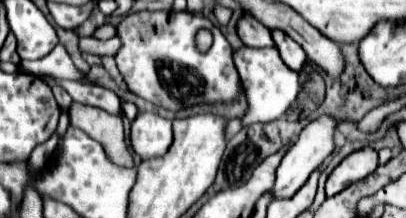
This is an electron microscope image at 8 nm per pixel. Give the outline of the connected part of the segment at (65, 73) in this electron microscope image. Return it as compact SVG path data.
M60 43L44 59L36 61L22 60L20 66L26 72L38 75L38 77L50 75L50 77L56 77L56 79L70 79L70 81L78 81L78 83L86 83L86 85L96 83L88 75L82 75L82 71L78 71L74 67L68 51Z

